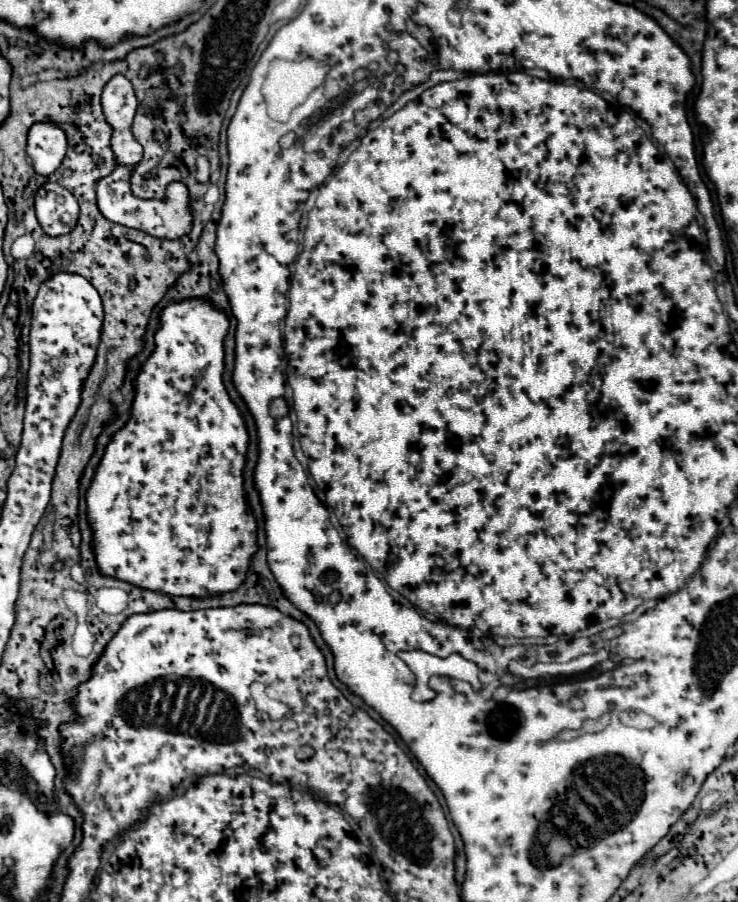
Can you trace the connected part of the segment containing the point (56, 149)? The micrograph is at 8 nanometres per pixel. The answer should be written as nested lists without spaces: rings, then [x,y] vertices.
[[[53,122],[35,124],[28,132],[26,153],[32,158],[37,174],[49,176],[53,174],[65,158],[67,138],[65,132]]]

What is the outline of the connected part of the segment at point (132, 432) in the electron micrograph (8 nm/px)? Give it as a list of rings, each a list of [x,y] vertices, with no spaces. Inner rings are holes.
[[[185,300],[185,302],[173,302],[161,312],[161,328],[155,334],[155,344],[157,348],[153,354],[147,358],[143,364],[143,370],[139,372],[135,380],[135,400],[133,400],[133,412],[129,422],[113,436],[111,444],[107,446],[103,460],[97,466],[95,478],[91,488],[87,490],[87,516],[89,524],[93,530],[93,548],[95,548],[95,558],[101,568],[101,574],[113,576],[125,582],[131,582],[139,588],[163,592],[163,594],[173,594],[173,596],[193,596],[193,598],[203,598],[203,596],[213,596],[213,594],[223,594],[229,590],[235,590],[241,586],[245,580],[245,572],[249,568],[249,560],[255,552],[255,518],[251,510],[247,510],[247,498],[243,492],[243,464],[245,464],[245,452],[247,452],[247,430],[245,422],[235,408],[235,404],[229,400],[229,394],[223,386],[223,338],[227,334],[229,320],[227,316],[213,308],[205,300]]]

